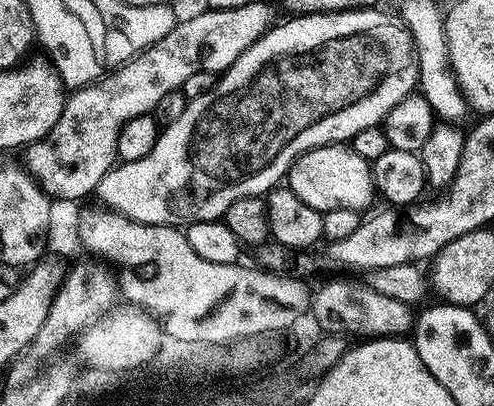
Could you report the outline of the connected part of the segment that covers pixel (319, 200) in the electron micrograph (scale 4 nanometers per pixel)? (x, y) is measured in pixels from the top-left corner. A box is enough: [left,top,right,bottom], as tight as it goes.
[285,144,377,212]

